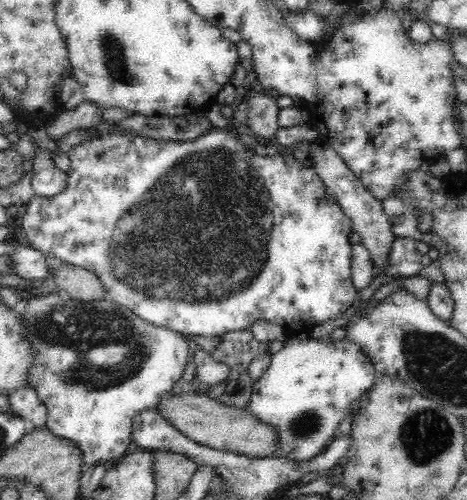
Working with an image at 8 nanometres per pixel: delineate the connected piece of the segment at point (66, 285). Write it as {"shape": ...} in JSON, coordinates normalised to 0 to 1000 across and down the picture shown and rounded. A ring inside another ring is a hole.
{"shape":[[[131,526],[131,536],[113,540],[113,556],[126,580],[143,584],[171,602],[214,602],[229,596],[221,566],[203,546],[186,538]]]}

